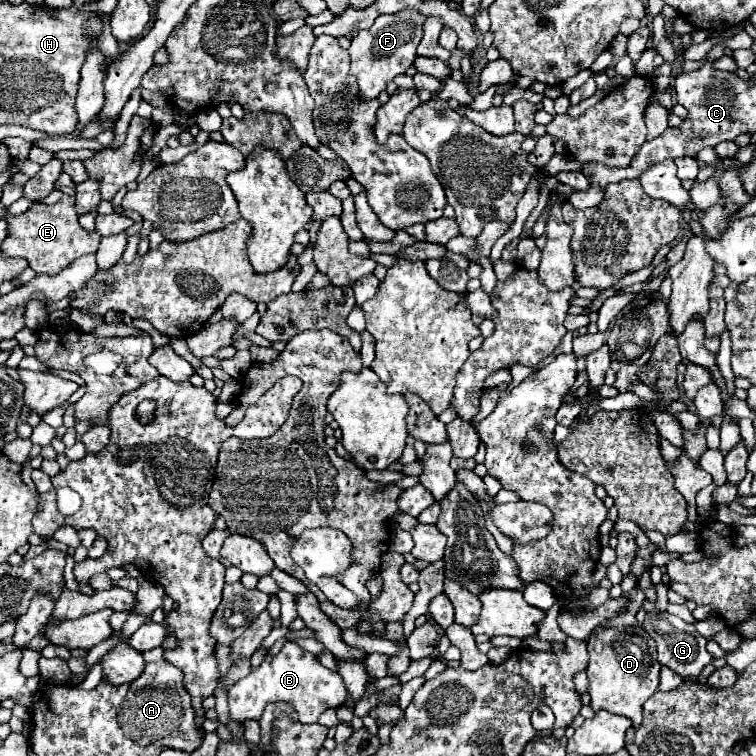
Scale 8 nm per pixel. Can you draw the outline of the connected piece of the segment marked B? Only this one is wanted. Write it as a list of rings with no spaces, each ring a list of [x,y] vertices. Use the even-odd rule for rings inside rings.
[[[295,642],[286,643],[277,655],[267,655],[263,663],[247,677],[237,681],[229,689],[229,719],[245,723],[249,719],[259,721],[263,709],[269,703],[289,703],[299,713],[301,723],[317,723],[325,709],[343,707],[347,699],[347,687],[343,677],[329,671],[312,653],[305,651]]]

